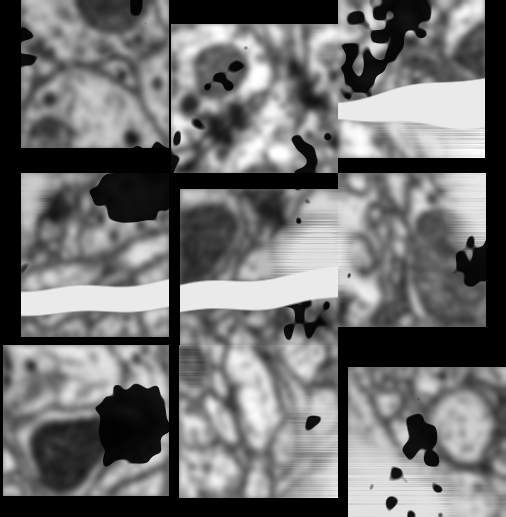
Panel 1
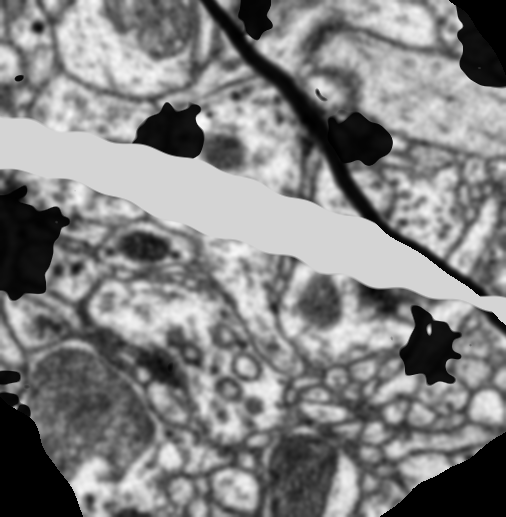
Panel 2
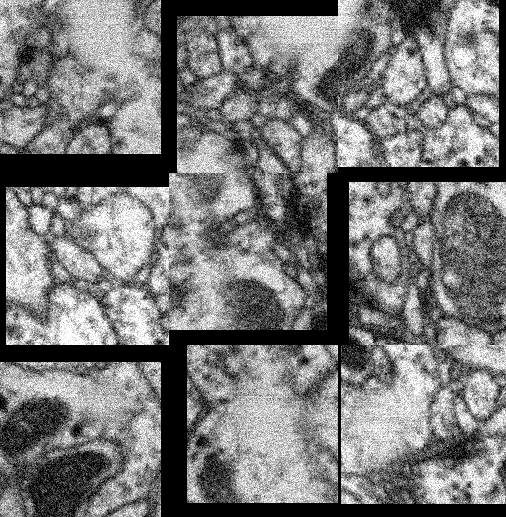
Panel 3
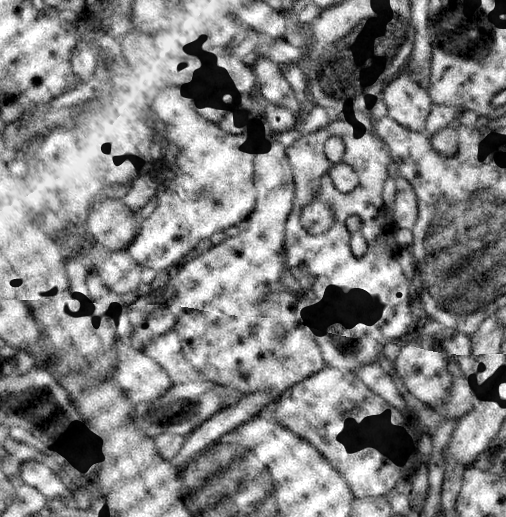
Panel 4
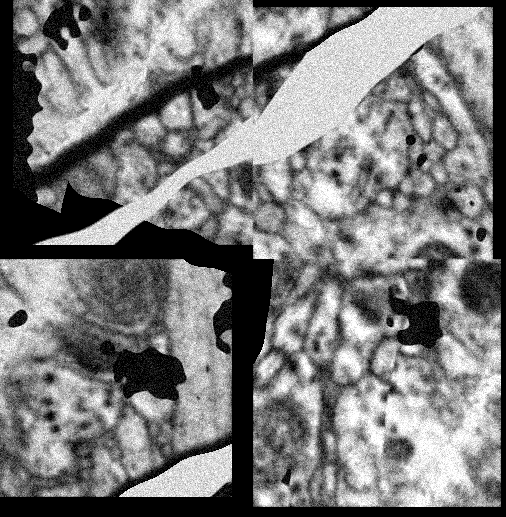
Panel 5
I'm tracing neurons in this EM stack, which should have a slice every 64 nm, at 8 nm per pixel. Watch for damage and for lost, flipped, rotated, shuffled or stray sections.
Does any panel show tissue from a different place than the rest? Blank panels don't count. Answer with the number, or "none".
none

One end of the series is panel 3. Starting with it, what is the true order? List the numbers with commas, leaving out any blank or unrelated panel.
3, 1, 2, 4, 5

